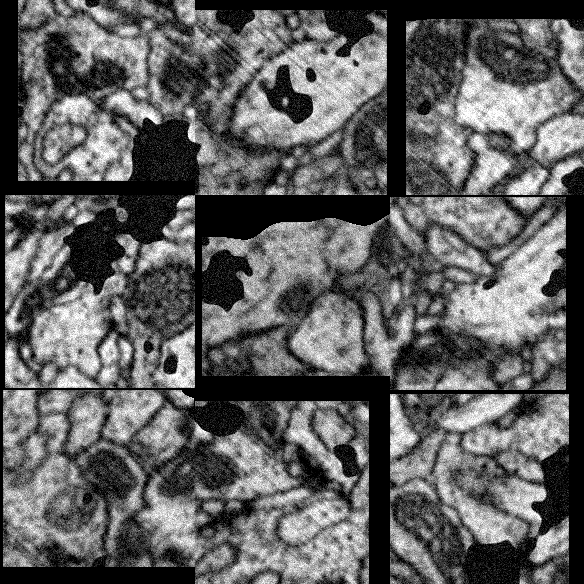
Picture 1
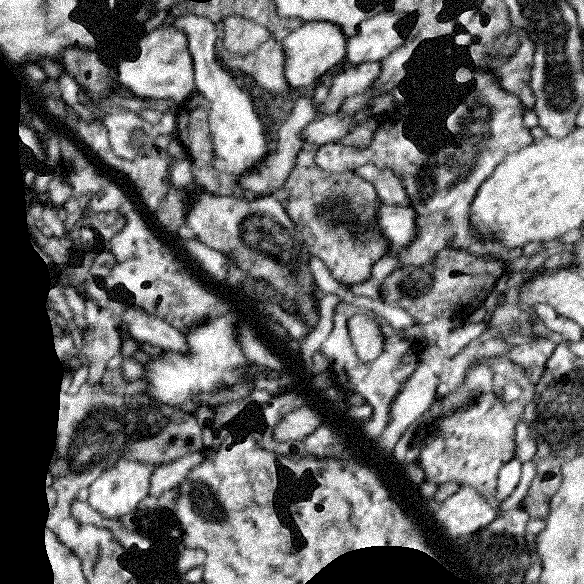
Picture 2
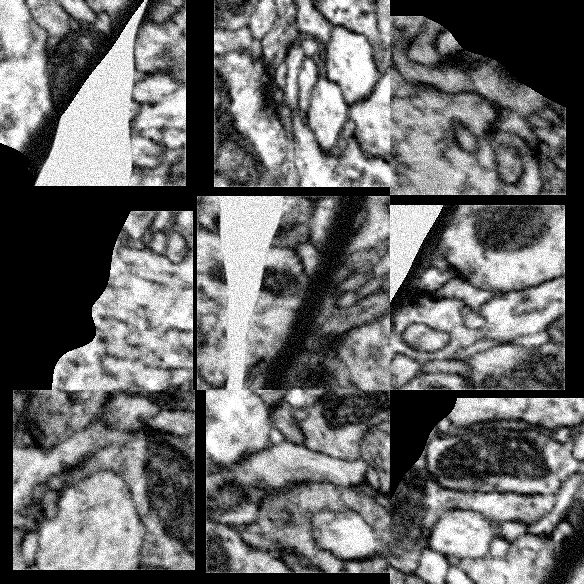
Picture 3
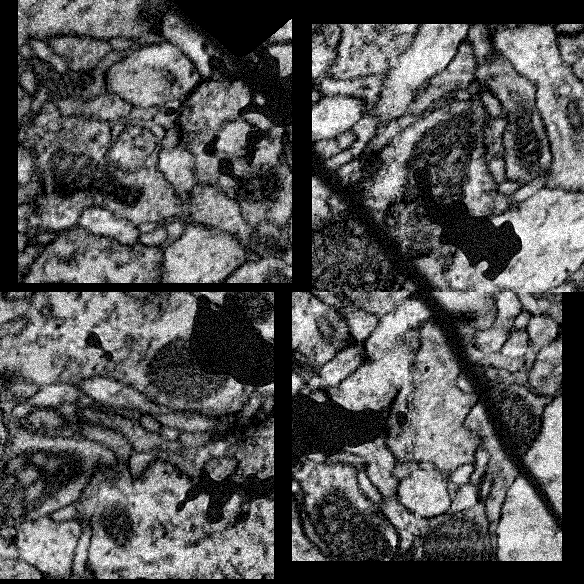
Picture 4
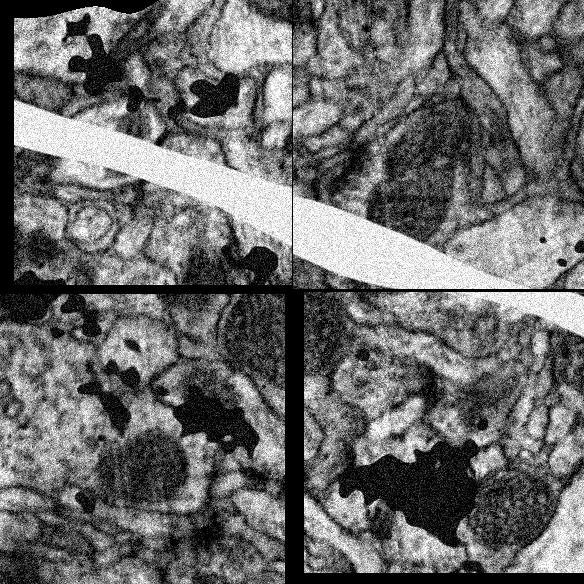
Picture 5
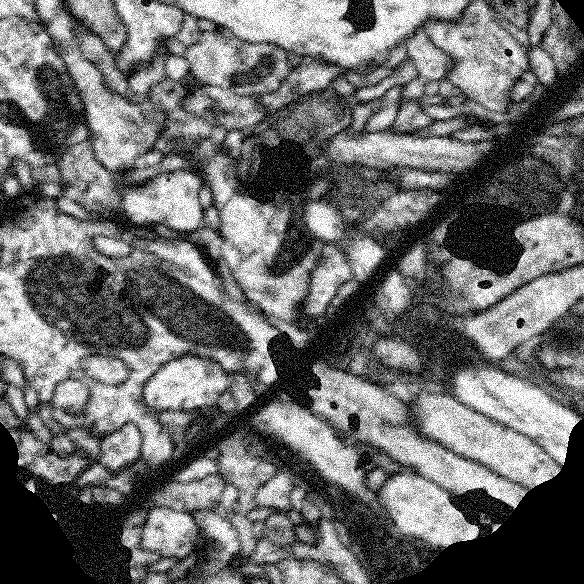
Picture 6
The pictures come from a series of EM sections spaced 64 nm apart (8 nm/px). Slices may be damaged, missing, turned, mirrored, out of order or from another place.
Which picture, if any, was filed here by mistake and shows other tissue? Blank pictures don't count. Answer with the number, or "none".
6

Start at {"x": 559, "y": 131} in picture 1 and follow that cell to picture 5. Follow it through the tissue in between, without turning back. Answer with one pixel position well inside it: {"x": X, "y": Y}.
{"x": 314, "y": 119}

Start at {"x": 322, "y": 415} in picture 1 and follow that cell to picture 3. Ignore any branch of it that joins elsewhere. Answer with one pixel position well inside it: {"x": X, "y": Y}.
{"x": 422, "y": 339}

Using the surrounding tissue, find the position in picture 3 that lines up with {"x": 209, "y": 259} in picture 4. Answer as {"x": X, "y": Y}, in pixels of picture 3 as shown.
{"x": 235, "y": 440}

